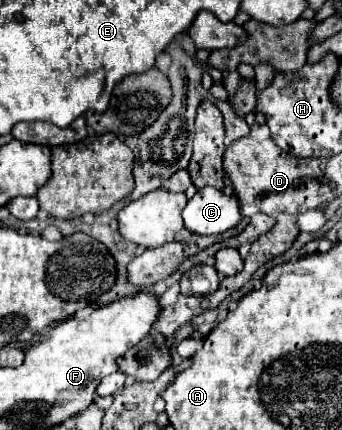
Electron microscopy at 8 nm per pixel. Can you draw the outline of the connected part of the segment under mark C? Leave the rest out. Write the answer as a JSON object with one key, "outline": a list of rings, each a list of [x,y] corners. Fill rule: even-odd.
{"outline":[[[215,187],[199,189],[183,209],[183,223],[195,235],[217,235],[241,221],[235,195],[225,195]]]}

